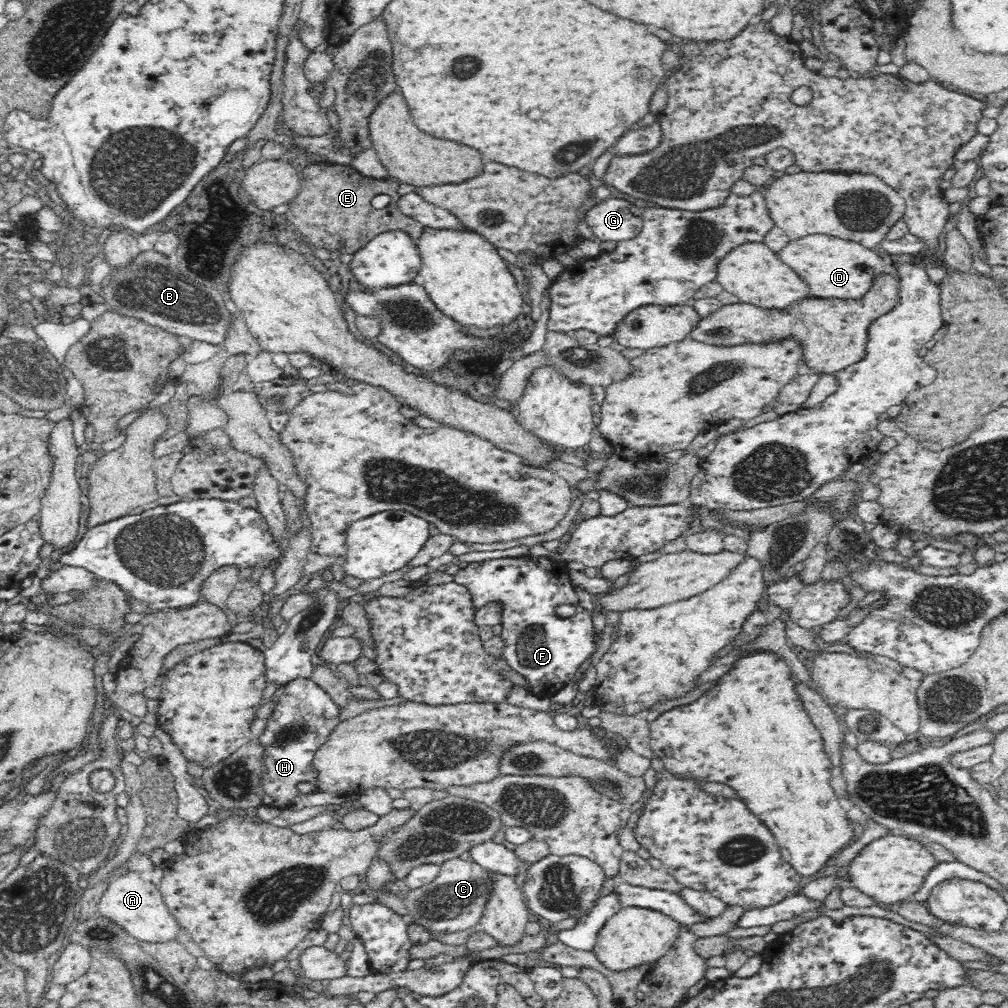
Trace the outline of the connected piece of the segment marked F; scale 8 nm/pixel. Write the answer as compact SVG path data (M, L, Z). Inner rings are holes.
M528 554L518 558L505 557L471 562L453 576L453 581L470 592L477 609L486 606L488 602L504 604L501 635L506 642L506 647L502 656L510 669L516 670L528 680L527 688L534 695L550 698L558 690L562 690L562 687L574 678L578 668L582 668L582 664L593 656L598 650L598 644L602 642L602 634L598 634L594 628L593 615L586 608L582 608L578 602L575 586L570 581L564 561L558 562L552 558L534 557ZM559 605L573 605L576 607L576 613L570 618L562 618L556 614L556 608Z

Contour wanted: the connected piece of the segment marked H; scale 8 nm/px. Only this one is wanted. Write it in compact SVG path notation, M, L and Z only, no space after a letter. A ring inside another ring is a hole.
M295 678L279 690L266 730L258 737L263 750L263 771L259 780L262 805L287 809L302 796L298 790L302 782L312 784L314 790L320 786L320 771L314 765L314 756L339 726L340 713L340 707L331 696L311 678Z

